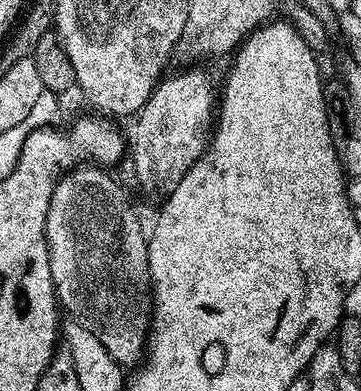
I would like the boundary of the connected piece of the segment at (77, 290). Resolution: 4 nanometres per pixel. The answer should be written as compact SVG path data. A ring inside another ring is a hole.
M81 163L69 169L54 187L54 195L50 195L44 234L50 251L50 273L59 308L71 320L82 323L82 327L86 327L86 331L90 331L98 343L110 351L117 364L136 367L145 356L154 316L148 237L132 210L127 191L108 173L111 172L107 168L96 163Z

